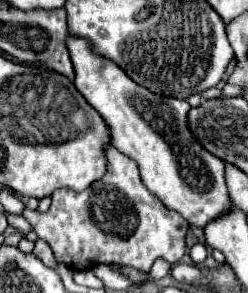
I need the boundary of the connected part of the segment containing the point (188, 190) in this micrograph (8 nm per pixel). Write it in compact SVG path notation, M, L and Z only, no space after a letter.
M66 37L66 45L70 51L70 59L76 71L74 85L76 89L84 95L88 105L92 105L102 119L106 121L112 137L112 145L126 153L130 159L134 159L140 167L140 175L144 185L162 201L166 203L172 211L178 211L190 225L196 227L206 227L208 221L214 217L220 217L232 207L232 201L226 193L226 181L224 181L224 161L218 159L216 155L208 153L192 135L188 127L188 111L192 109L188 101L180 101L174 97L158 97L152 91L146 91L142 85L134 83L124 69L120 69L114 61L100 57L92 51L90 43L80 37Z

